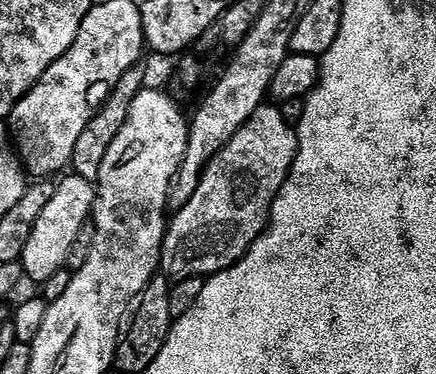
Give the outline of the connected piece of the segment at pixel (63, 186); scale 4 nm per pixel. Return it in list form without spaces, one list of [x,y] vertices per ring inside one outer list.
[[[69,173],[57,183],[55,197],[51,197],[50,203],[43,208],[43,213],[39,221],[35,221],[35,229],[27,241],[27,249],[23,249],[20,265],[25,271],[26,280],[34,279],[37,285],[43,285],[65,267],[71,245],[75,245],[75,237],[79,237],[79,229],[90,222],[96,199],[94,184],[83,177]]]

